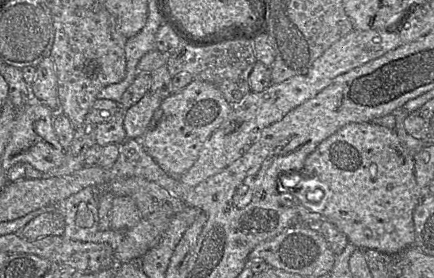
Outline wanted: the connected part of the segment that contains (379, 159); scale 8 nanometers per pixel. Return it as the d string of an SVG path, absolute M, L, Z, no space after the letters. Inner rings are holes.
M349 123L340 128L333 135L322 141L305 160L301 171L300 182L293 192L298 201L311 212L319 214L323 220L334 224L346 237L349 243L355 245L358 250L375 249L386 254L396 254L414 245L413 212L417 204L417 186L414 176L414 159L406 147L399 140L393 129L386 128L375 123Z

